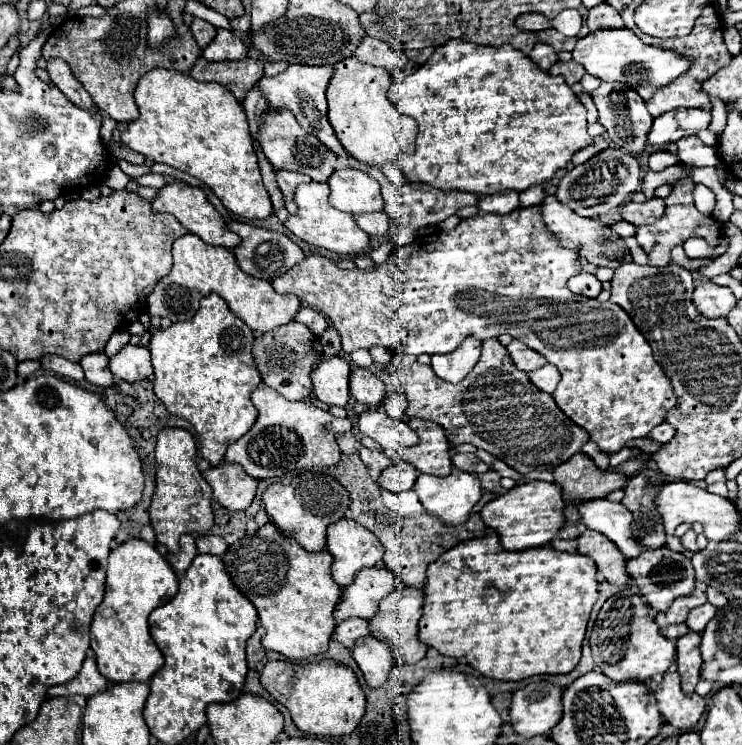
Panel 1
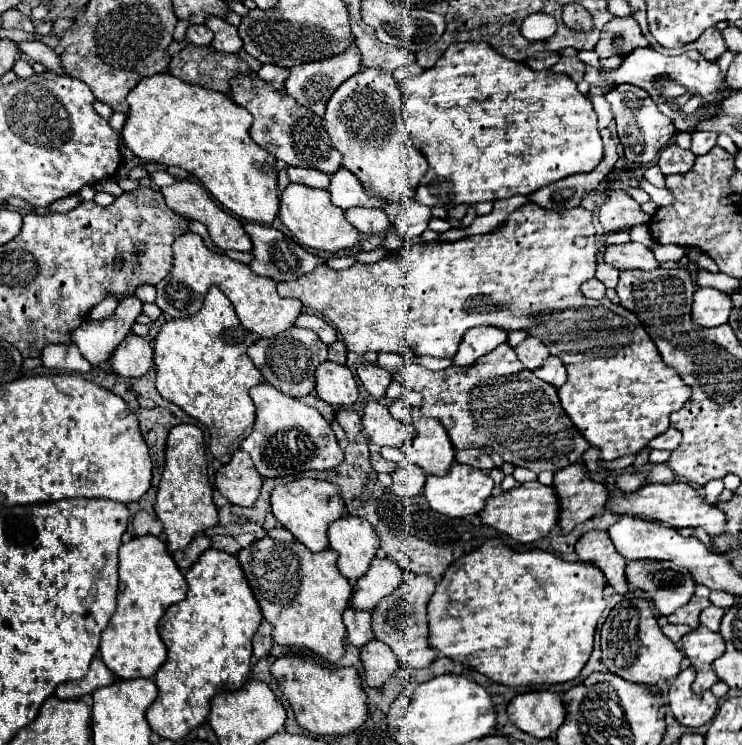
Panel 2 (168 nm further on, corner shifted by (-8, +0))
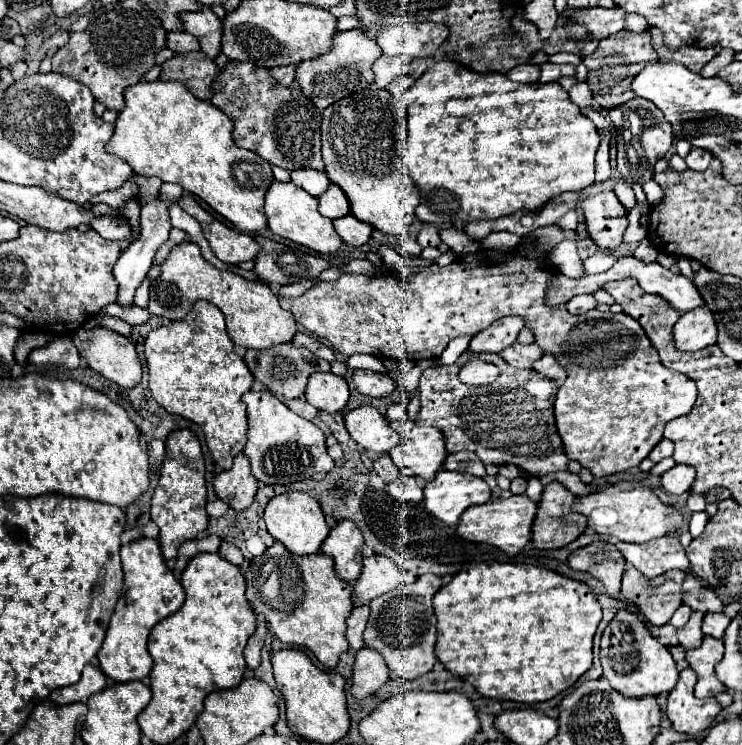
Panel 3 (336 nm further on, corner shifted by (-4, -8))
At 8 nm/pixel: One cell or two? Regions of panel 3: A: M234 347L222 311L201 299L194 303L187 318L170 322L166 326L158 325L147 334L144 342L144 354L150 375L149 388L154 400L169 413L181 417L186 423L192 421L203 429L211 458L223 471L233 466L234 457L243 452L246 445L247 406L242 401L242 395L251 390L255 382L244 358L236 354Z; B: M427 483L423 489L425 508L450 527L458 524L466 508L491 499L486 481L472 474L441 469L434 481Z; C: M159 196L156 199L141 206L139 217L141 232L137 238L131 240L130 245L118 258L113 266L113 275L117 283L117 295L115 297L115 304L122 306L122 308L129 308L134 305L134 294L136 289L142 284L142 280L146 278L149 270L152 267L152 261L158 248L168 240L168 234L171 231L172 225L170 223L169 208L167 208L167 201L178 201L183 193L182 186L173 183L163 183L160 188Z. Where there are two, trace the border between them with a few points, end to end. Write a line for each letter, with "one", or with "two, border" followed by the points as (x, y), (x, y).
A: one
B: one
C: one

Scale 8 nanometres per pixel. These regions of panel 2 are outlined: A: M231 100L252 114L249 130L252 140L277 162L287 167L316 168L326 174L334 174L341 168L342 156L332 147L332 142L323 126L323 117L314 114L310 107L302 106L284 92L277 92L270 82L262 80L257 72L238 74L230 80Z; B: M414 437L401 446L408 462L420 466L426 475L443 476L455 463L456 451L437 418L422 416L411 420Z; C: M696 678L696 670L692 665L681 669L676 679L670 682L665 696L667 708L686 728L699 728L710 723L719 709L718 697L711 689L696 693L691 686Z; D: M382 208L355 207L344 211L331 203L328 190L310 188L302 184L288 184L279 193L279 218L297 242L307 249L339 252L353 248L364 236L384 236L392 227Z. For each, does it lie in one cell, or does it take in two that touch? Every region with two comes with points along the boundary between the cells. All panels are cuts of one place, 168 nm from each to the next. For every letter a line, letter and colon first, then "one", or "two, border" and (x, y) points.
A: one
B: one
C: one
D: two, border (345, 211), (343, 215), (362, 236)

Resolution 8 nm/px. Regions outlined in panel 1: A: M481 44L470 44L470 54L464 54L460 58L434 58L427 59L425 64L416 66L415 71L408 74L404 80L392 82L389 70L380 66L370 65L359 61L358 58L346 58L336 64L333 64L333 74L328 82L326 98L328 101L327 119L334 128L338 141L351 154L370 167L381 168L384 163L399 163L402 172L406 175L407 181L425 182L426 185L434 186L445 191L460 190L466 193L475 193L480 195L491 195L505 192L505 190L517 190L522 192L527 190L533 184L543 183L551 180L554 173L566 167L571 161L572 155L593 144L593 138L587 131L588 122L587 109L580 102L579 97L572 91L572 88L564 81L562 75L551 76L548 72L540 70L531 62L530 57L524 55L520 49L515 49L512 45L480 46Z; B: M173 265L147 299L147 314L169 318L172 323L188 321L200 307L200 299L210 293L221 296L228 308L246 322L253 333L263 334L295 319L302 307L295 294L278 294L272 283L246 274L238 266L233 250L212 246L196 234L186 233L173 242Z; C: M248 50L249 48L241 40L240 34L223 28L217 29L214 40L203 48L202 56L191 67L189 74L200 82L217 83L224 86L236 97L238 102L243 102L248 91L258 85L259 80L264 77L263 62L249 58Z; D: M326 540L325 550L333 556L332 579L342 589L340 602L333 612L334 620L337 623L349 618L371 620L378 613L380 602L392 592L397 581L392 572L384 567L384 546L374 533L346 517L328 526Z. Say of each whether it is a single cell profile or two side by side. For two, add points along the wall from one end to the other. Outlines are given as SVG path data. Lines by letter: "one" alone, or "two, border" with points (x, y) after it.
A: two, border (392, 82), (387, 98), (417, 125), (413, 150), (399, 163)
B: one
C: two, border (201, 56), (208, 61), (248, 58)
D: two, border (383, 567), (363, 567), (353, 577), (353, 580), (342, 589)

